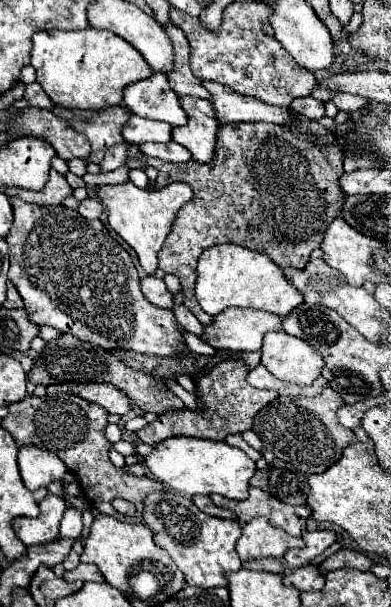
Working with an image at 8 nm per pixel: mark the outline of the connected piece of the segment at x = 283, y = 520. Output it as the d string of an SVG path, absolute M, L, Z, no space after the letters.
M250 487L250 497L244 501L232 501L232 499L222 497L222 495L210 495L210 499L218 507L232 509L242 523L248 523L250 519L262 515L274 527L280 527L286 533L296 535L296 537L300 537L306 531L306 517L310 515L308 505L300 505L300 507L286 505L286 503L274 499L272 495L264 493L262 489L256 489L256 487Z

